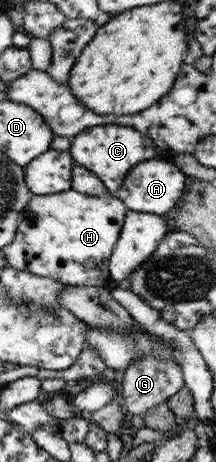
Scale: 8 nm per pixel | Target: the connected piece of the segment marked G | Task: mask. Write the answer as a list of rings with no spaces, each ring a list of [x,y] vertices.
[[[155,356],[140,359],[120,375],[122,405],[129,411],[129,416],[138,422],[148,409],[157,407],[180,392],[185,386],[183,376],[182,367],[173,362],[163,363],[156,360]]]

